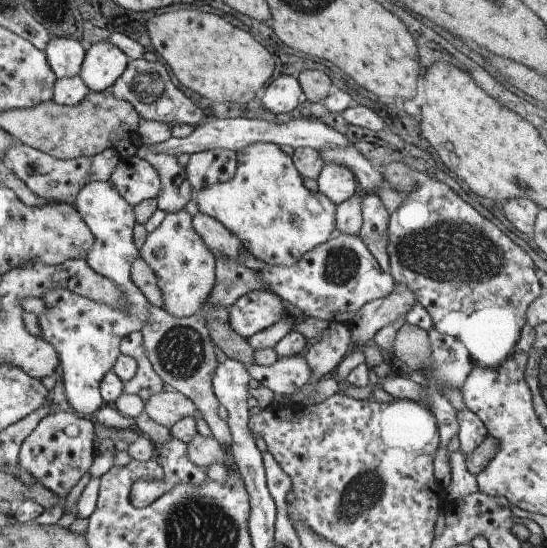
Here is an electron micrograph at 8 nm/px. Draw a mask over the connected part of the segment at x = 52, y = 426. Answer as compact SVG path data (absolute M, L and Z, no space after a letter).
M58 410L57 413L48 414L23 441L18 456L19 467L31 474L38 484L60 497L57 507L45 511L31 522L32 525L56 525L64 515L65 499L70 489L75 487L83 475L90 471L93 463L95 457L93 442L96 436L94 425L93 418L77 417L73 413Z

